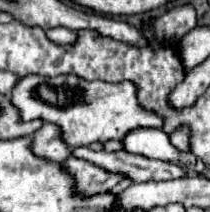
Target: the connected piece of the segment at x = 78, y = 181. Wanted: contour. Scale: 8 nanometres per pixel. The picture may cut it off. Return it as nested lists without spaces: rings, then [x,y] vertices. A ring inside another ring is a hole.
[[[71,157],[67,163],[63,163],[71,175],[75,175],[75,191],[79,195],[97,195],[111,191],[125,175],[119,171],[107,171],[103,167],[93,165],[91,161]]]

